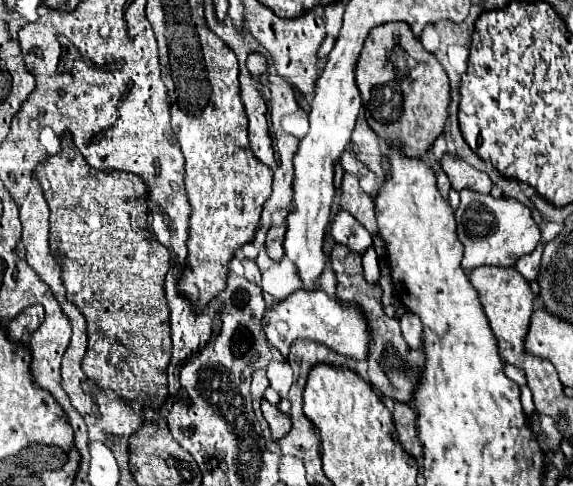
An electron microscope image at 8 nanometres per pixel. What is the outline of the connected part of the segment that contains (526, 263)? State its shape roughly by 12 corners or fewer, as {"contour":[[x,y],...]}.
{"contour":[[544,244],[528,256],[522,256],[516,270],[526,280],[536,280]]}

